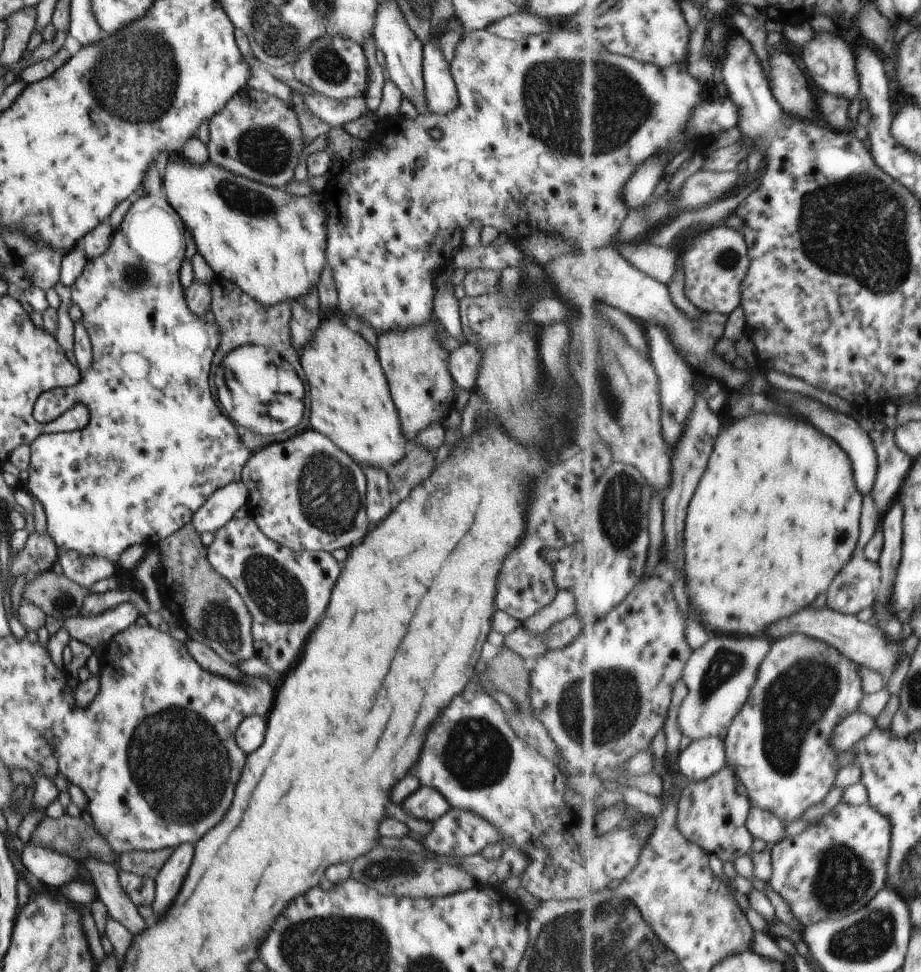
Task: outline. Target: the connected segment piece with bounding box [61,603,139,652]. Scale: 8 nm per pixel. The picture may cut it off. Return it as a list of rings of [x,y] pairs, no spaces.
[[[130,603],[118,604],[103,614],[75,615],[62,620],[64,631],[79,642],[90,646],[95,652],[106,645],[114,634],[134,624],[139,616]]]

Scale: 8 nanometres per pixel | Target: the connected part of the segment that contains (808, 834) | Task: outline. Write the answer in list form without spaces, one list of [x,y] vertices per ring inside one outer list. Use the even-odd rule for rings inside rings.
[[[840,801],[819,819],[817,825],[808,827],[800,834],[783,839],[773,846],[773,874],[769,884],[783,898],[792,916],[805,926],[849,916],[865,908],[886,886],[892,836],[890,818],[879,812],[870,802],[863,806],[851,806]]]

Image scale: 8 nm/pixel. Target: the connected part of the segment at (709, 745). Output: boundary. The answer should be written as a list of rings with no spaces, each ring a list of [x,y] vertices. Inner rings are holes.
[[[717,735],[694,740],[680,752],[678,764],[688,782],[709,778],[728,764],[725,741]]]

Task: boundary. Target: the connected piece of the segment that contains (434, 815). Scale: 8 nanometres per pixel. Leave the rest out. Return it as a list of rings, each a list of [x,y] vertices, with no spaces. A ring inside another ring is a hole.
[[[419,788],[405,802],[401,802],[401,810],[408,817],[432,823],[443,816],[451,808],[450,804],[433,788]]]

